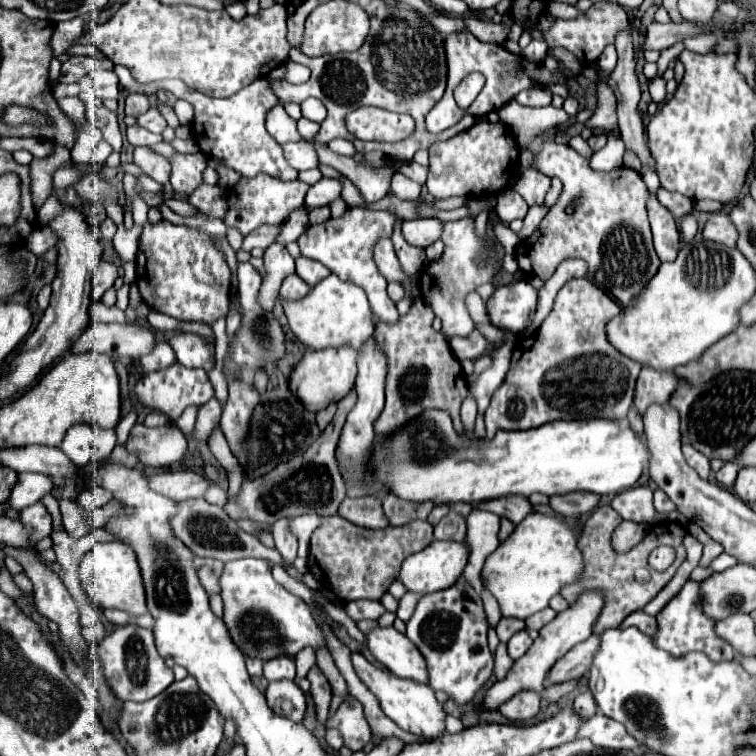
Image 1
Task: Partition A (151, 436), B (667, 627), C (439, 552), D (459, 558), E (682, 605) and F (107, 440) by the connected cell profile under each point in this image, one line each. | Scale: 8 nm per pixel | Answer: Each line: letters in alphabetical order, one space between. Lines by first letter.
A
B E
C D
F

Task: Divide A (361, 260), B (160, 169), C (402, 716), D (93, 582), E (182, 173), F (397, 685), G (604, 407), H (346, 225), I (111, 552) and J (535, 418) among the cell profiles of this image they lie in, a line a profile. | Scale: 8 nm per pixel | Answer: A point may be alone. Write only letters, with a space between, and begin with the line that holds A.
A H
B
C F
D I
E
G J

